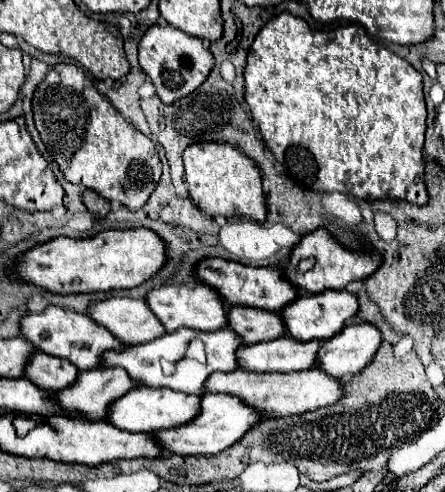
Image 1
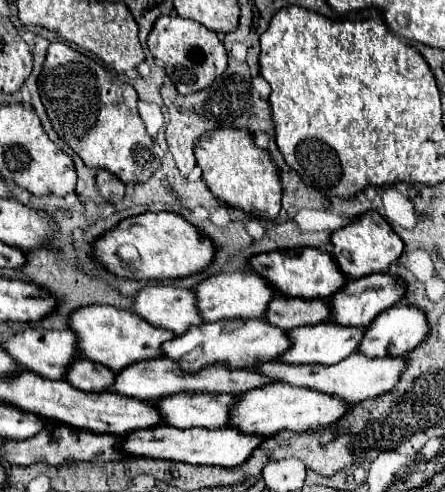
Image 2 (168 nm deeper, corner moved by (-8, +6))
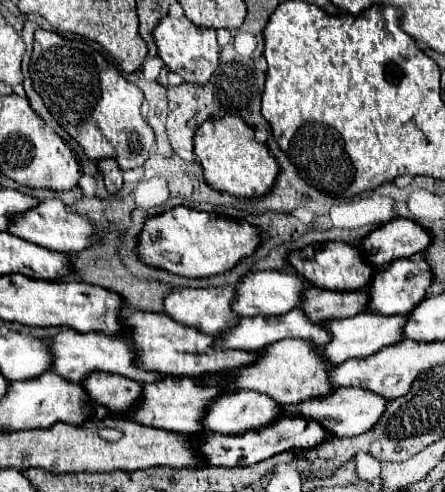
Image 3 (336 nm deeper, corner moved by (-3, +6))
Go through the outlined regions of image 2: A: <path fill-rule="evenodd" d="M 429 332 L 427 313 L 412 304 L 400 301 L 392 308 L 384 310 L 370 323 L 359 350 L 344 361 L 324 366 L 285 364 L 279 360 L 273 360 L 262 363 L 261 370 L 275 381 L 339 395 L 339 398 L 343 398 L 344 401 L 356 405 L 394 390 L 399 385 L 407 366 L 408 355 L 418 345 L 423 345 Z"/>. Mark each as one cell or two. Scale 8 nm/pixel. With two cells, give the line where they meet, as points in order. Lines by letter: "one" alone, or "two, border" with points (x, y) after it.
A: two, border (356, 351), (370, 357), (383, 357), (386, 354), (407, 355)

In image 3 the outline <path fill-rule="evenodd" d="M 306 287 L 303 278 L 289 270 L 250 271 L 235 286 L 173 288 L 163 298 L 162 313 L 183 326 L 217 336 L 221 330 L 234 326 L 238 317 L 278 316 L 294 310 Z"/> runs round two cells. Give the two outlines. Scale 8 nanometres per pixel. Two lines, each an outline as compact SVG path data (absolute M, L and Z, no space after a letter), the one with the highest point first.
M289 270L284 271L250 271L241 276L234 286L235 296L232 301L232 311L238 317L278 316L298 307L302 299L306 282L301 276Z
M234 286L224 287L180 287L173 288L163 298L163 310L169 318L190 326L190 328L200 330L204 334L218 335L221 330L230 328L237 323L238 314L232 311L232 301L234 300Z

